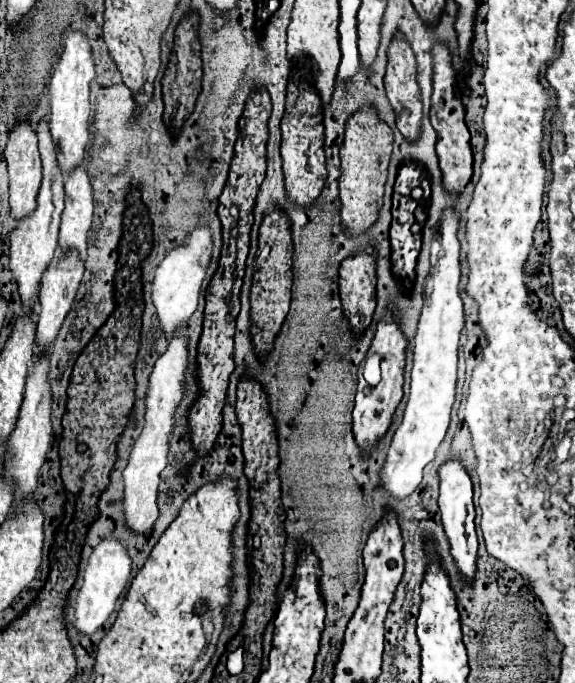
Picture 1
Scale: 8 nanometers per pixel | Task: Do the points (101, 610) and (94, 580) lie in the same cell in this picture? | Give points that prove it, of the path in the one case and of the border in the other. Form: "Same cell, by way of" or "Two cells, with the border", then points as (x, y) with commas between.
Same cell, by way of (101, 595)

